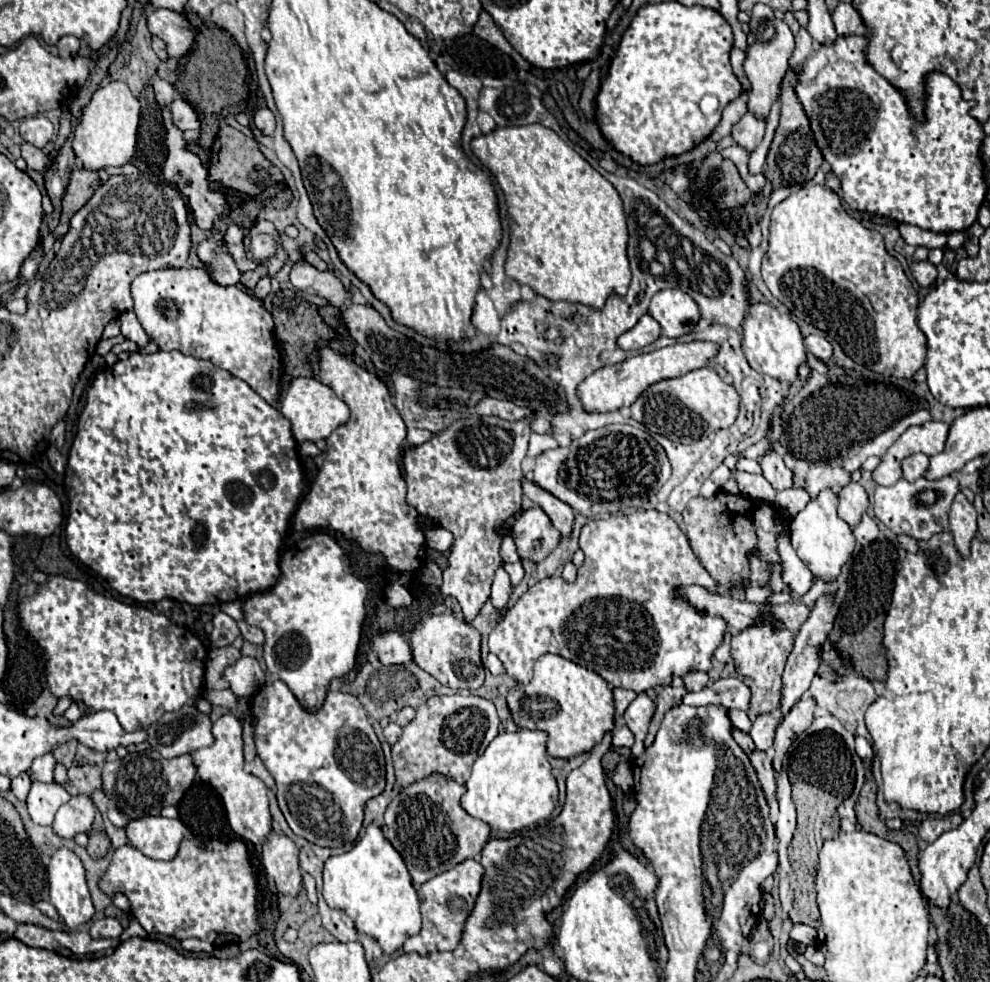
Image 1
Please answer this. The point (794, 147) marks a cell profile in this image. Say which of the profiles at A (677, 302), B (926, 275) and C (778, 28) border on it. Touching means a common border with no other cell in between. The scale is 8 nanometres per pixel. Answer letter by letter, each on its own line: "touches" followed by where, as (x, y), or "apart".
A: apart
B: apart
C: touches (781, 82)

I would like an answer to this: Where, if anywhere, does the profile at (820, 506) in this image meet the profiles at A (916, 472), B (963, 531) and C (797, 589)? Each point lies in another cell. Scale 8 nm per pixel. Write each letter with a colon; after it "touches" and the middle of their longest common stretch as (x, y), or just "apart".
A: apart
B: apart
C: touches (799, 557)

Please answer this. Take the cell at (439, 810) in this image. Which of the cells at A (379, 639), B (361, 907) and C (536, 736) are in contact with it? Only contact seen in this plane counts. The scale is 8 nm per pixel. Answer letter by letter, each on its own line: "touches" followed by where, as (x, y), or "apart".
A: apart
B: touches (400, 856)
C: touches (470, 813)

